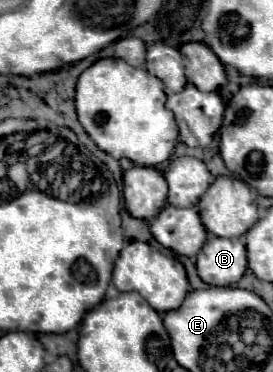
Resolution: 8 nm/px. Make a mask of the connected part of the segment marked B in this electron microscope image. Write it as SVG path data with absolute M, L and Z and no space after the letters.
M210 237L198 253L196 267L208 285L234 285L246 271L246 247L240 239Z

